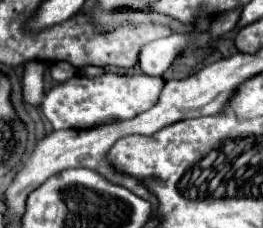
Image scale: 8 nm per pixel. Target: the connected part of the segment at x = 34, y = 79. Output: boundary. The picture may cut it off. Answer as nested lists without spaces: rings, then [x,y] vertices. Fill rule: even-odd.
[[[26,63],[22,83],[26,103],[40,105],[54,129],[88,129],[106,119],[132,119],[148,111],[156,103],[164,79],[142,73],[107,72],[96,78],[80,75],[66,83],[54,85],[48,93],[42,93],[42,71],[36,71],[36,63]]]

